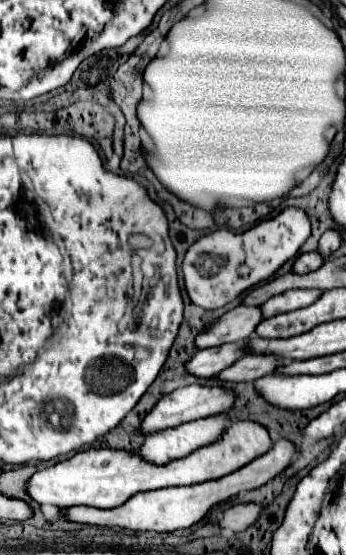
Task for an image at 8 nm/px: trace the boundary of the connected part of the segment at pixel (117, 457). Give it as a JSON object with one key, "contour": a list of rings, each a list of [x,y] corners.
{"contour":[[[250,421],[230,423],[218,441],[204,445],[182,459],[172,459],[164,465],[146,461],[142,455],[134,451],[90,447],[66,461],[56,463],[50,469],[34,473],[32,479],[28,481],[28,493],[36,503],[50,503],[64,509],[74,505],[112,509],[126,503],[126,499],[130,499],[140,491],[152,491],[152,489],[164,489],[176,485],[196,485],[196,483],[224,477],[248,465],[256,457],[264,455],[270,447],[272,447],[272,439],[268,431],[262,425]]]}

